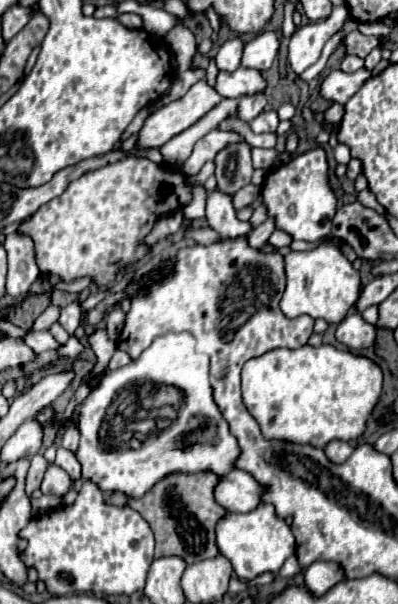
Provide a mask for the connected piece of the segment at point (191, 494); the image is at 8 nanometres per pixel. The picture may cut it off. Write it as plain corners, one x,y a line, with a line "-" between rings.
211,472
201,474
171,474
159,484
155,484
143,498
139,500
127,498
120,492
108,496
107,503
127,505
139,512
155,534
155,558
179,556
187,564
195,564
207,558
215,558
219,548
215,544
215,524
227,514
223,506
219,506
213,498
217,478

